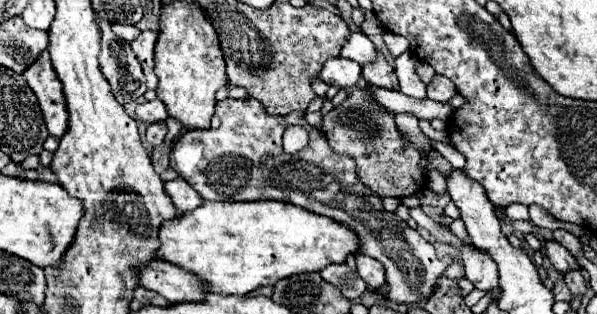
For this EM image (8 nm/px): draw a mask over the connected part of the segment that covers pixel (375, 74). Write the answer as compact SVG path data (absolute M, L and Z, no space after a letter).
M377 52L377 58L369 64L365 64L361 68L365 72L365 80L371 84L371 86L377 86L377 88L386 88L399 90L399 80L395 76L395 70L393 66L385 60L385 56L381 52Z

